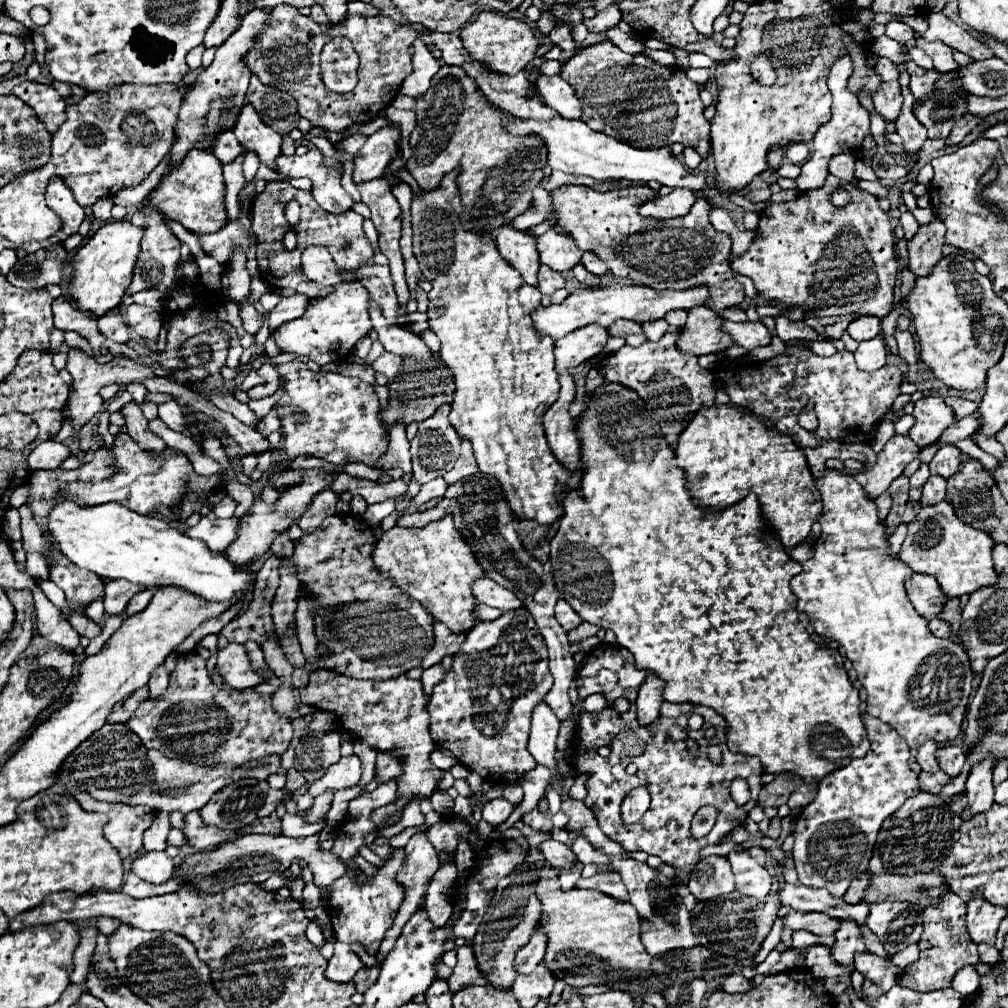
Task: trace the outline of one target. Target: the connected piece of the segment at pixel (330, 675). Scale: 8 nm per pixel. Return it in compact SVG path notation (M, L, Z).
M319 669L311 673L309 685L301 689L299 699L315 709L335 713L347 731L357 739L365 739L375 751L395 751L397 757L403 759L403 773L397 777L401 793L397 809L403 809L411 797L423 799L437 789L441 771L429 761L435 743L429 735L427 701L421 681L411 681L405 675L393 681L357 681L329 669Z

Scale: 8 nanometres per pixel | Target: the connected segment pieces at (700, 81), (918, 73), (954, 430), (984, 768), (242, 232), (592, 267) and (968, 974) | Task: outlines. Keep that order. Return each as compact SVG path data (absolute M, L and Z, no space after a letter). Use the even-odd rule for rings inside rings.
M685 69L685 75L693 83L697 83L699 87L703 87L707 83L707 79L709 79L709 69Z
M907 57L907 71L909 71L909 75L911 76L910 91L913 91L916 101L923 101L931 93L931 87L933 87L933 83L937 79L937 71L934 69L921 69L909 57Z
M973 413L973 415L969 415L969 417L963 417L963 419L955 421L949 429L945 429L943 435L935 441L935 445L937 445L937 447L943 447L943 445L955 445L955 443L967 439L969 435L977 433L977 425L979 425L977 413Z
M987 755L983 761L975 763L967 783L965 783L965 793L969 797L969 805L963 811L963 819L971 817L973 813L987 811L993 805L993 763L995 757Z
M241 215L241 225L237 223L227 223L225 227L221 227L217 233L209 233L203 235L201 241L201 249L211 255L213 259L229 259L231 251L235 247L247 249L249 245L249 235L253 235L251 225L249 225L249 215Z
M585 251L581 263L583 263L583 267L585 267L587 271L591 271L591 273L595 273L595 275L605 275L605 273L607 273L607 265L605 265L599 257L595 257L593 251Z
M969 965L969 967L961 969L961 971L953 977L953 985L951 985L951 987L957 989L957 993L961 993L963 997L975 993L977 987L979 987L979 975L977 975L975 967Z

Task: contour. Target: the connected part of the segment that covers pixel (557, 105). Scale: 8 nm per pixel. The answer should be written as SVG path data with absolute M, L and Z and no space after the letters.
M537 75L535 87L539 95L545 99L547 105L551 105L561 117L565 119L579 119L581 117L581 103L577 101L573 87L563 81L559 75Z

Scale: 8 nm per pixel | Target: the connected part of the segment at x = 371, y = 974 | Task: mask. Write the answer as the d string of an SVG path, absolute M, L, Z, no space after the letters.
M363 967L363 969L359 969L357 975L353 977L353 981L357 985L357 993L365 993L377 981L377 973L379 973L379 967Z

